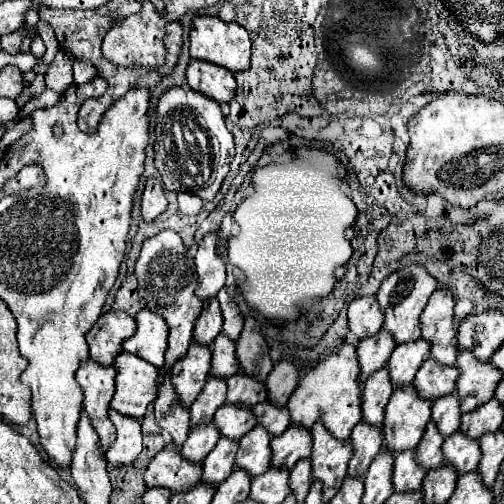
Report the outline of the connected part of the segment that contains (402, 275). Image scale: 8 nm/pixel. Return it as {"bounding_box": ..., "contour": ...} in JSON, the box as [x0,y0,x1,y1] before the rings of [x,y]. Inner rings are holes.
{"bounding_box":[378,265,438,343],"contour":[[[402,265],[390,273],[378,291],[378,303],[384,309],[384,329],[394,335],[396,343],[408,343],[420,339],[420,313],[424,311],[428,297],[438,289],[438,281],[426,271],[424,265]]]}

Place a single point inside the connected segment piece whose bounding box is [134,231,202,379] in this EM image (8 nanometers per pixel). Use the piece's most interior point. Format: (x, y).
(165, 271)

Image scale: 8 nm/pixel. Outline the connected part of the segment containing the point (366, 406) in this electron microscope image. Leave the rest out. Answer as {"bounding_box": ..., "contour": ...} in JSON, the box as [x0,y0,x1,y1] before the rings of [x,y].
{"bounding_box":[362,367,392,425],"contour":[[[382,367],[376,373],[372,373],[366,383],[364,383],[364,393],[362,393],[362,411],[364,411],[364,421],[370,425],[380,425],[384,421],[384,409],[386,403],[392,395],[392,383],[388,381],[388,369]]]}

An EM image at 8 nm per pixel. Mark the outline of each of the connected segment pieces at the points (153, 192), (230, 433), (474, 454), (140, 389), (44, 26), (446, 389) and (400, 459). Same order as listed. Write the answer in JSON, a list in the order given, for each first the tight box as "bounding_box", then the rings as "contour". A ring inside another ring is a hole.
[{"bounding_box":[142,179,168,221],"contour":[[[148,179],[144,193],[142,193],[142,217],[144,221],[154,221],[164,209],[168,201],[164,195],[162,185],[156,179]]]},{"bounding_box":[214,405,256,441],"contour":[[[222,405],[216,415],[214,423],[220,429],[220,433],[228,439],[238,441],[242,435],[246,435],[252,427],[256,427],[256,417],[252,413],[252,407],[240,407],[240,405]]]},{"bounding_box":[442,431,480,475],"contour":[[[456,431],[452,433],[452,437],[444,439],[442,451],[444,451],[446,463],[454,465],[460,475],[478,469],[478,463],[480,463],[480,441],[478,439],[464,437],[462,433]]]},{"bounding_box":[110,353,158,417],"contour":[[[120,353],[114,361],[114,369],[118,375],[110,407],[122,415],[142,417],[146,407],[158,397],[158,369],[132,353]]]},{"bounding_box":[38,21,58,51],"contour":[[[40,21],[38,23],[38,33],[40,33],[40,37],[42,37],[46,47],[54,47],[54,51],[58,51],[58,41],[56,41],[56,37],[52,33],[52,27],[48,27],[48,23]]]},{"bounding_box":[414,357,460,399],"contour":[[[428,357],[420,371],[416,373],[414,379],[414,387],[418,389],[418,393],[426,399],[438,399],[442,395],[454,393],[456,391],[456,377],[460,375],[460,369],[456,369],[456,365],[448,367],[448,365],[440,365],[438,361],[432,361],[432,357]]]},{"bounding_box":[392,449,426,491],"contour":[[[408,449],[408,453],[398,453],[394,461],[392,483],[396,491],[418,491],[422,489],[422,481],[426,477],[426,469],[416,461],[416,449]]]}]

